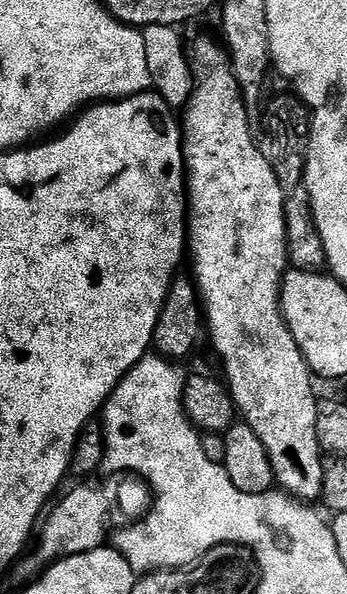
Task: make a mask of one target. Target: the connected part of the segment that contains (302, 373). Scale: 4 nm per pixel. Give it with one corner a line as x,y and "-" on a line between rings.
200,39
191,44
194,82
188,106
182,111
188,201
187,246
190,248
190,263
192,259
192,267
196,270
194,282
206,316
207,334
212,334
212,343
228,374
226,386
243,422
254,429
254,433
258,433
258,441
266,445
279,490
293,499
316,501
320,499
326,466
316,426
318,396
312,388
314,376
308,367
308,356
302,353
300,343
294,341
294,333
290,333
284,314
280,312
280,284
284,282
284,272
290,267
285,194
273,160
268,160
269,156
260,149
257,136
252,136
254,125
248,120
248,107
232,72
232,60
227,50
217,43
212,39

